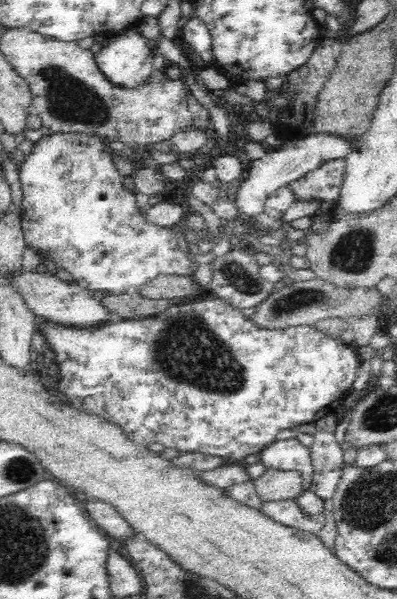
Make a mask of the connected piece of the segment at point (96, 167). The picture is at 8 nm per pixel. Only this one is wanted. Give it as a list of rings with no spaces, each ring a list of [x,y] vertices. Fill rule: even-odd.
[[[57,133],[43,137],[27,161],[21,165],[21,189],[23,189],[23,233],[29,249],[39,253],[41,263],[51,271],[65,269],[79,287],[87,291],[105,291],[111,295],[139,295],[151,279],[177,275],[193,277],[191,261],[185,253],[185,241],[177,227],[163,227],[147,221],[147,211],[141,211],[135,203],[135,195],[123,189],[121,175],[111,163],[111,153],[97,137]]]

